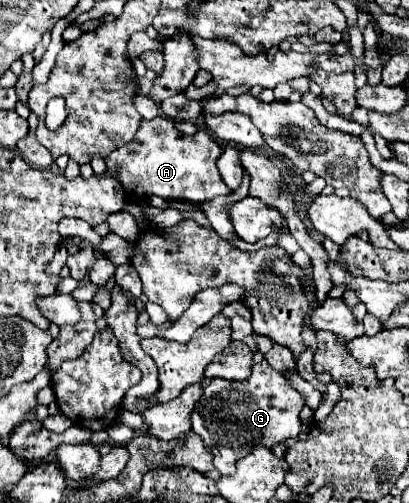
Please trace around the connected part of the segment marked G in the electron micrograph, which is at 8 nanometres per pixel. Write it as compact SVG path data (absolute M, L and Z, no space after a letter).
M267 361L253 365L253 373L245 381L227 381L211 379L203 389L203 397L191 413L193 431L197 435L245 435L247 445L242 448L212 446L209 448L214 456L213 464L222 475L236 472L236 462L249 454L249 451L265 439L265 447L275 447L277 443L297 437L301 433L299 411L305 405L305 399L287 383L287 379L269 367Z

